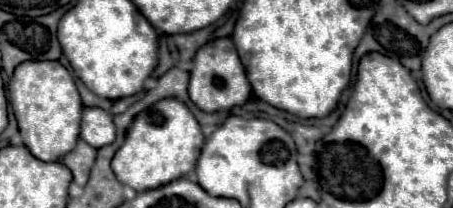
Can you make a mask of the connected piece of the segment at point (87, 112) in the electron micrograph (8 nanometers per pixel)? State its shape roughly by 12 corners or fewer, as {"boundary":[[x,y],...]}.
{"boundary":[[84,108],[80,138],[94,148],[112,144],[112,114]]}

